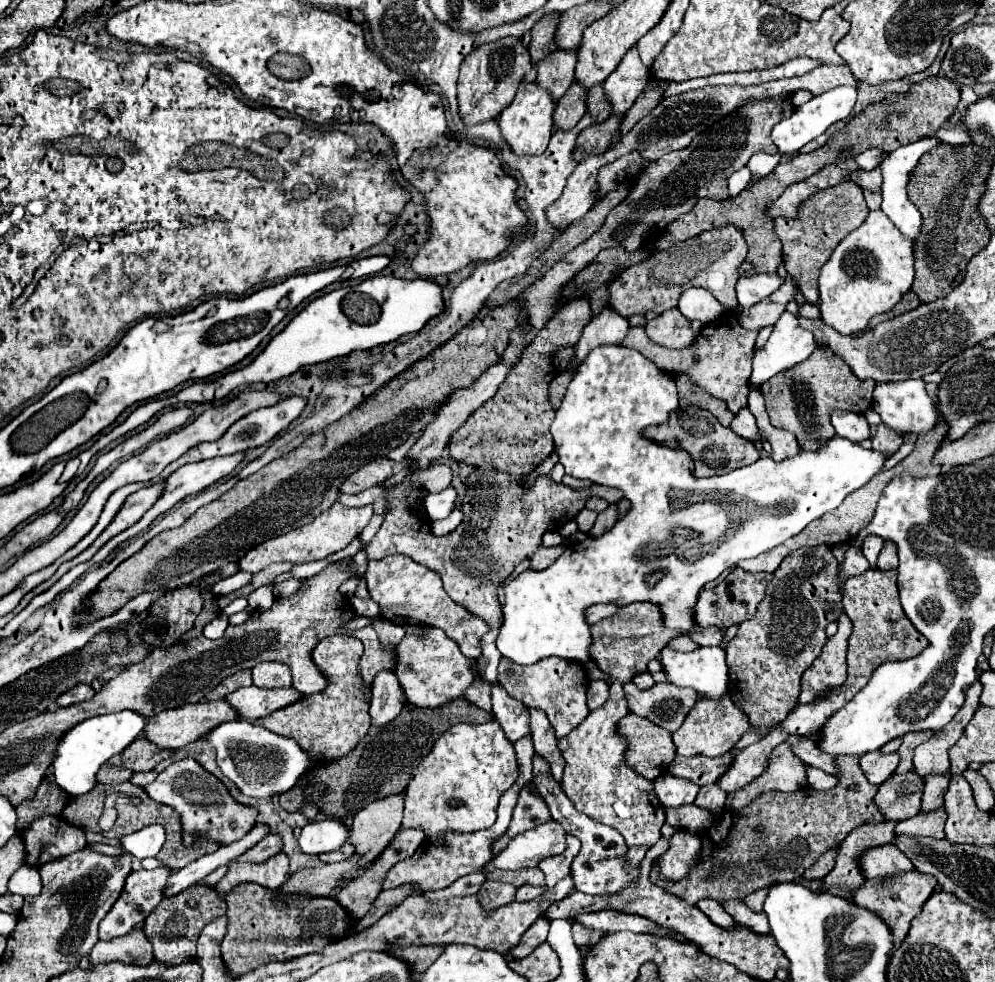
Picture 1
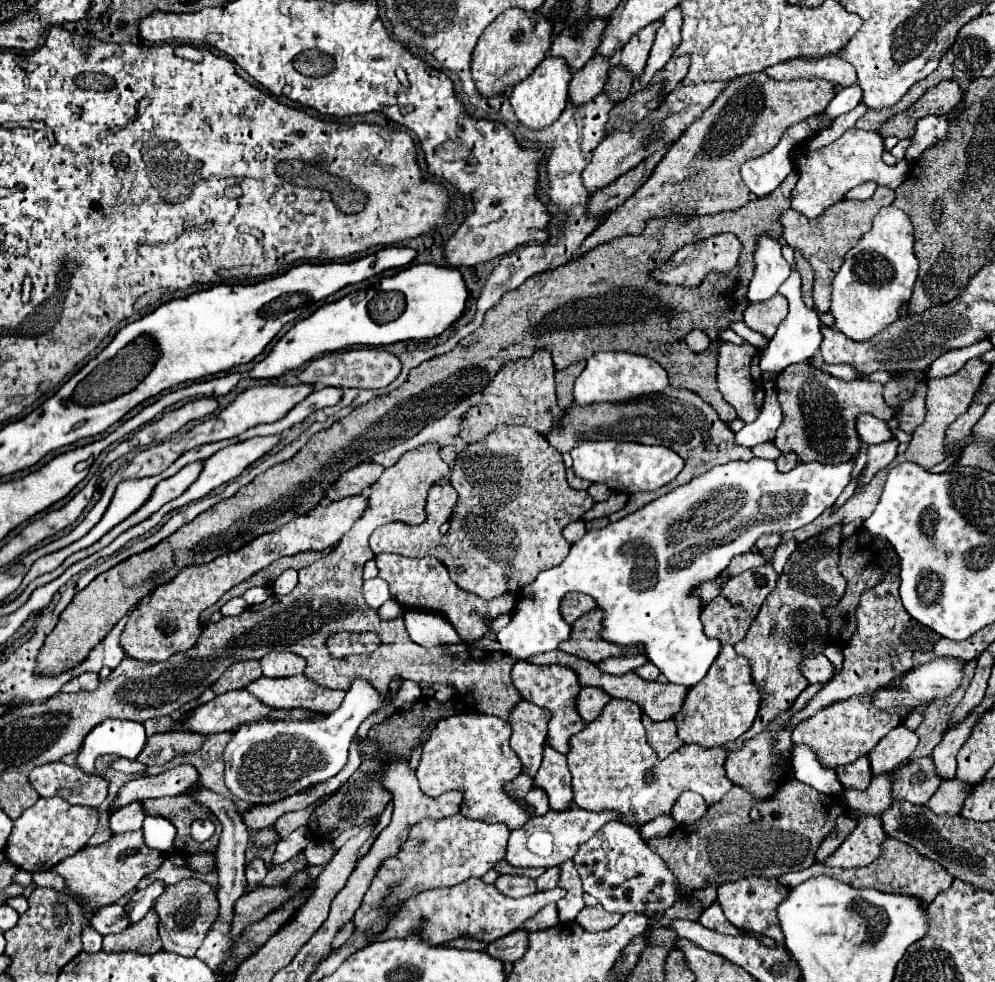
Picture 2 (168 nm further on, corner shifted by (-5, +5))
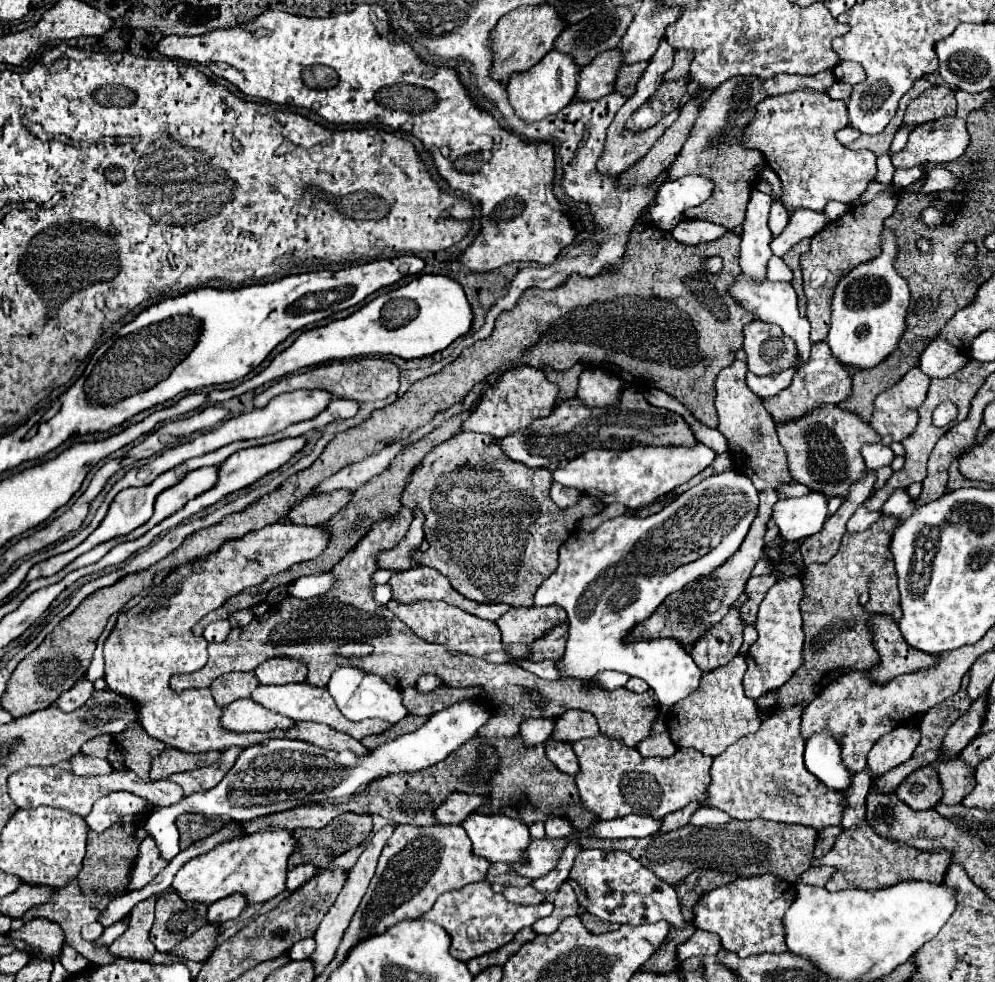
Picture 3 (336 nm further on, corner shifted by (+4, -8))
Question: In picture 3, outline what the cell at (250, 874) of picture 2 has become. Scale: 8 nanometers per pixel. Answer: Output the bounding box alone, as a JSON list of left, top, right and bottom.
[207,895,245,923]

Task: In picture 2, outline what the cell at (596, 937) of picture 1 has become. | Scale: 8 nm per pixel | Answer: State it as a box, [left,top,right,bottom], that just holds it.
[576,906,622,932]

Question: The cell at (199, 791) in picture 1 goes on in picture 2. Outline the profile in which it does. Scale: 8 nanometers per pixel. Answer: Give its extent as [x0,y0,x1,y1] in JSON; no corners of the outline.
[110,764,200,810]

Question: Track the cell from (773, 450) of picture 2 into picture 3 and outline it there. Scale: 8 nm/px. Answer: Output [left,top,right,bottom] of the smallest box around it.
[779,483,811,497]

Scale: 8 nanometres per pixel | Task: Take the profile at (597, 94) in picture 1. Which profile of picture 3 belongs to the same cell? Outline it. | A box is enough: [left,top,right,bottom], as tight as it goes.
[615,61,649,97]

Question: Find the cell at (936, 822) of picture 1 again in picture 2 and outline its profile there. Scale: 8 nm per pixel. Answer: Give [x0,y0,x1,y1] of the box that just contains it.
[926,778,966,816]

